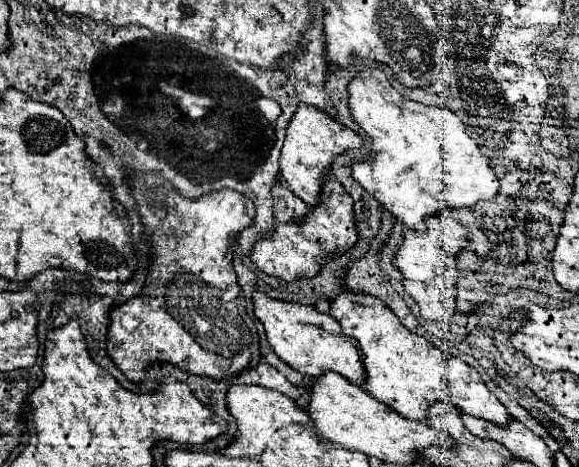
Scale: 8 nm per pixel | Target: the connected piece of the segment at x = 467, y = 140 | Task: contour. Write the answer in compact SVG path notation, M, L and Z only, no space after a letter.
M363 68L349 84L349 108L353 120L373 140L373 154L365 162L353 164L353 178L407 228L425 232L427 216L453 208L469 208L481 200L493 200L497 196L499 180L491 168L491 158L481 152L479 144L467 134L467 128L451 110L403 98L377 68Z

